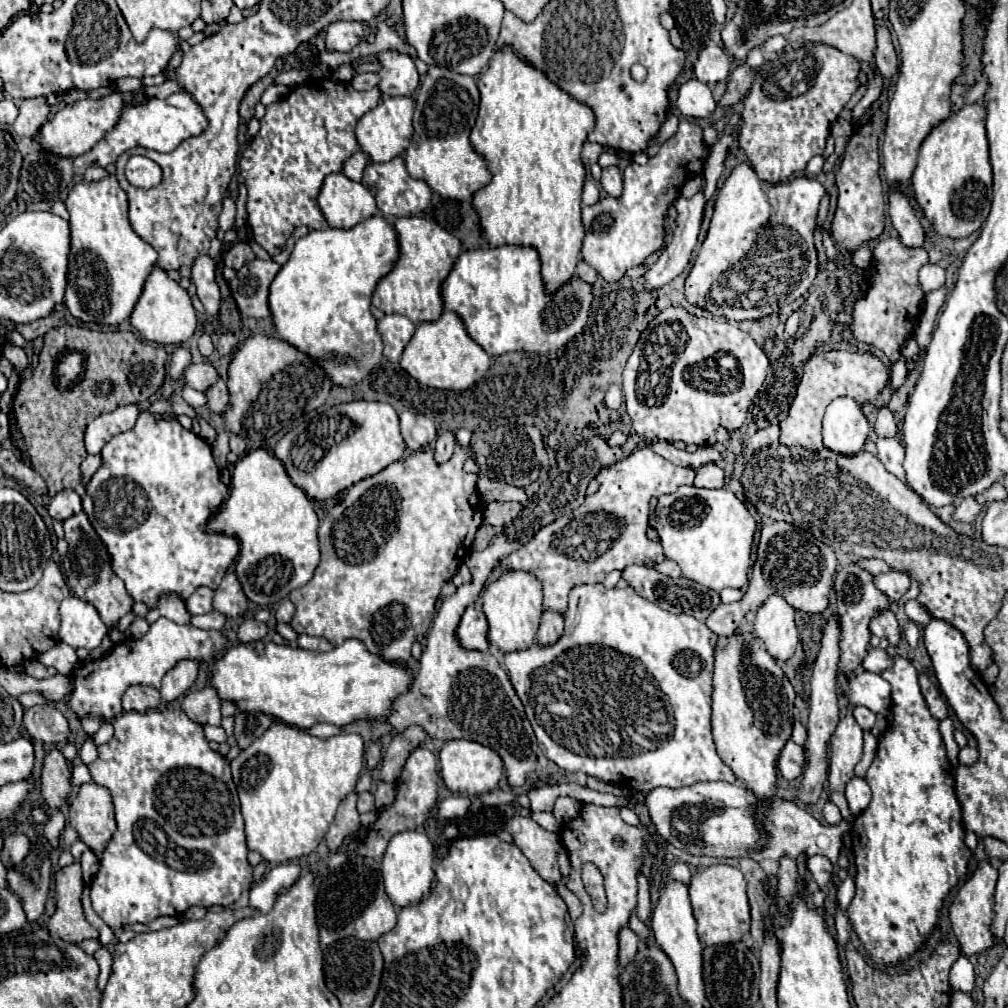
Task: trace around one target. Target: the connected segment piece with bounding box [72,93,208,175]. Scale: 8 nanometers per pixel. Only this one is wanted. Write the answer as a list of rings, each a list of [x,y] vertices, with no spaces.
[[[174,93],[168,99],[156,99],[152,97],[148,103],[144,105],[136,105],[136,107],[126,107],[122,111],[120,121],[116,123],[114,131],[110,131],[94,149],[90,149],[88,153],[82,153],[80,157],[74,157],[74,171],[76,175],[84,175],[84,171],[90,165],[98,165],[98,167],[108,167],[110,163],[114,163],[124,151],[134,149],[134,147],[146,147],[146,149],[154,149],[160,153],[170,153],[174,151],[184,139],[196,137],[200,135],[204,129],[208,127],[208,119],[202,111],[202,107],[188,95],[188,93]]]

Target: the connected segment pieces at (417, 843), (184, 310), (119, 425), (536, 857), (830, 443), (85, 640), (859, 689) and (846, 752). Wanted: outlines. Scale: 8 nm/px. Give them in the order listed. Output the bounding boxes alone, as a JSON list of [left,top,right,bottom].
[[382,831,434,907],[130,267,196,345],[84,405,140,455],[506,815,562,885],[824,397,870,455],[60,595,108,649],[844,671,892,713],[828,713,862,827]]

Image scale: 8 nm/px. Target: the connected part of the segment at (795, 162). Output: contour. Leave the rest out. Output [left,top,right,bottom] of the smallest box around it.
[738,45,860,181]

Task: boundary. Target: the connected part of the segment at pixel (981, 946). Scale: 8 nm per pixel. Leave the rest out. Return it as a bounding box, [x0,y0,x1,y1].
[950,863,998,957]

